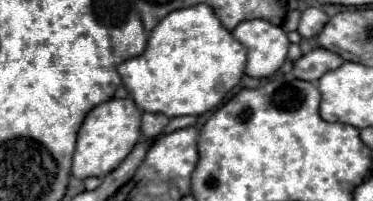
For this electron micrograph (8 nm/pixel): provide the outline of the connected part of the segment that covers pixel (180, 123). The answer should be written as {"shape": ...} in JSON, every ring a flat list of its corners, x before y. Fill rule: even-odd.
{"shape":[[183,116,173,118,170,120,169,124,165,127,165,129,159,134,159,137,155,137,155,139,161,139,163,136,172,133,177,129,193,126,196,124,196,122,197,117,194,116]]}

